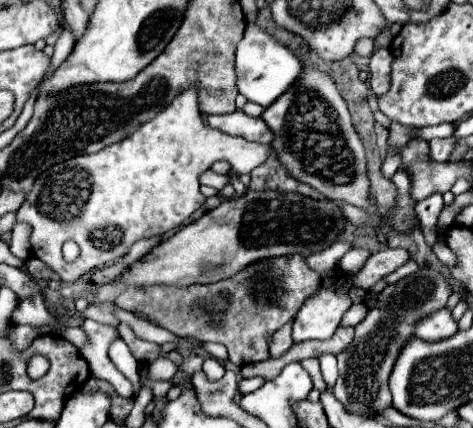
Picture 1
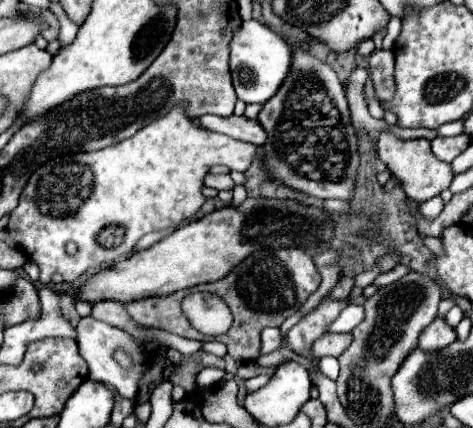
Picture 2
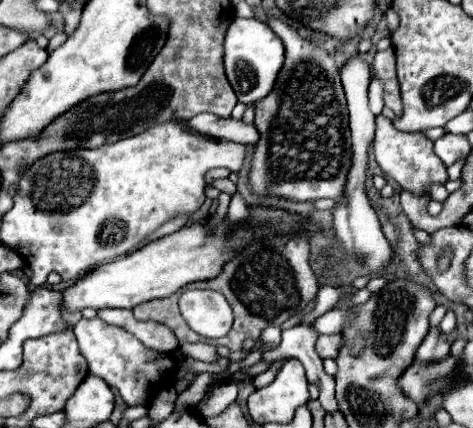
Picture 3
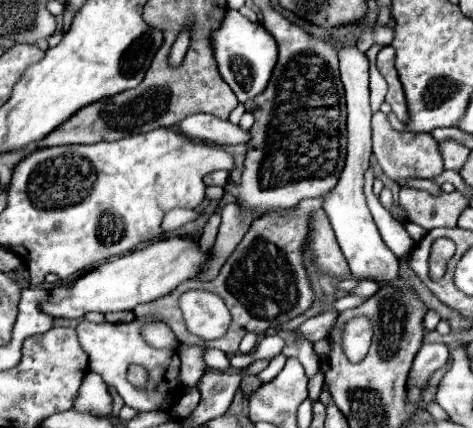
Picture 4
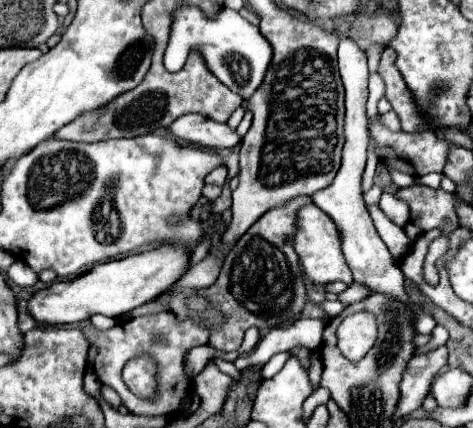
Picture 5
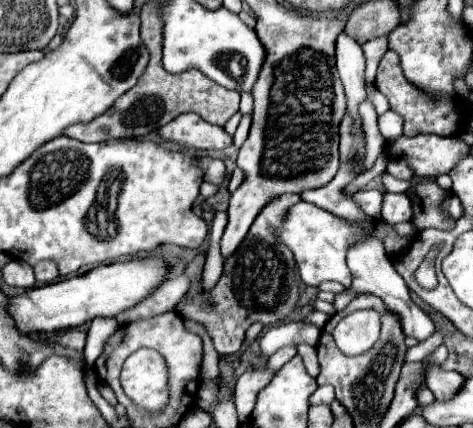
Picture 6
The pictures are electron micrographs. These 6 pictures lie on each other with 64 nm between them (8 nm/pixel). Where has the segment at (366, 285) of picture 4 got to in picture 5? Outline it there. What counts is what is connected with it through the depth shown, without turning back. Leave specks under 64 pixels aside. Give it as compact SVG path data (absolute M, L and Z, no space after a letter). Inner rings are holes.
M352 282L350 286L348 286L348 290L346 292L342 292L340 294L340 302L346 302L346 304L352 304L352 302L358 302L358 300L364 300L366 296L370 296L372 294L372 290L370 288L364 288L362 284L356 284L356 282Z

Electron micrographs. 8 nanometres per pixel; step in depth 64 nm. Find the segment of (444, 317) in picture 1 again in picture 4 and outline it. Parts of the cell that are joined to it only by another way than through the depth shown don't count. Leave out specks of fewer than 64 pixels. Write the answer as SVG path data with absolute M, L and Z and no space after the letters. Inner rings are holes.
M422 344L422 348L418 350L412 370L408 374L408 398L410 402L418 404L418 400L422 398L422 390L426 388L430 376L442 368L450 358L448 346L446 344Z

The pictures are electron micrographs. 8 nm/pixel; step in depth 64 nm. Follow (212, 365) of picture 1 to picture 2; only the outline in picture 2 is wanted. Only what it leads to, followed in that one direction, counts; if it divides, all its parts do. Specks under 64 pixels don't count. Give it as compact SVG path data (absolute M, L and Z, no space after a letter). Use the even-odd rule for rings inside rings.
M204 366L200 372L198 372L198 378L196 378L196 384L198 386L212 386L216 382L220 382L224 378L224 370L222 368L216 368L216 366Z

